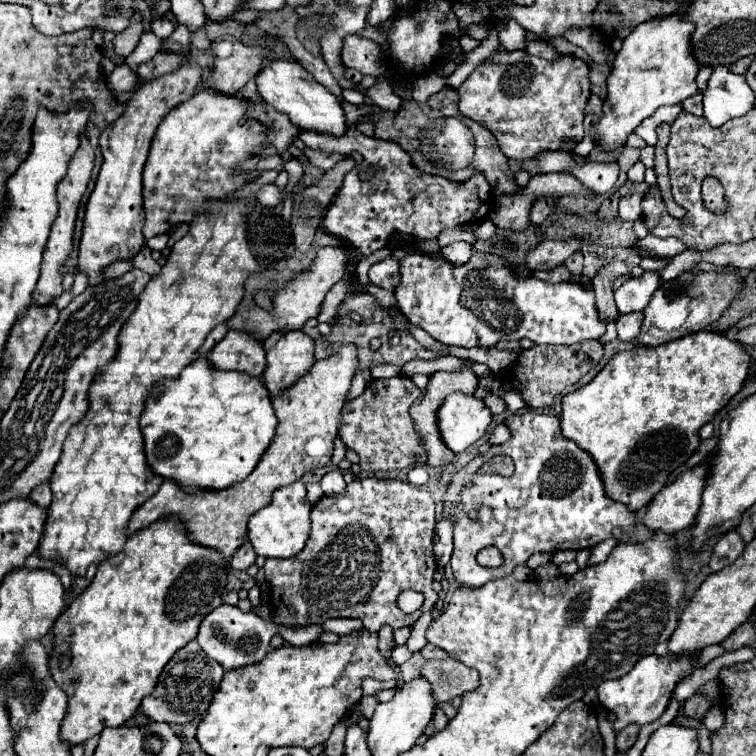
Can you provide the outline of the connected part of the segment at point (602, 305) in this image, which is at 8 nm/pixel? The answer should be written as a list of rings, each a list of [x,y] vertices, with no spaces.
[[[608,260],[608,264],[602,270],[598,270],[596,276],[592,278],[592,288],[596,292],[596,306],[606,322],[618,318],[618,308],[614,304],[614,282],[626,274],[628,266],[622,260]]]

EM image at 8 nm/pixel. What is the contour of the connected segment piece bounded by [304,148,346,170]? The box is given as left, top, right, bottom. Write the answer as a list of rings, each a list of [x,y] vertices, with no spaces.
[[[304,148],[304,154],[306,154],[306,158],[308,158],[314,166],[324,168],[324,170],[330,170],[336,162],[340,162],[342,158],[346,158],[344,154],[324,154],[324,152],[312,150],[312,148]]]

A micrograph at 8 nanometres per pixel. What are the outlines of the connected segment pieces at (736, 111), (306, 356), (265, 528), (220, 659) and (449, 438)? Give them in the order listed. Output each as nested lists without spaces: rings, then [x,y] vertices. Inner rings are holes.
[[[716,66],[704,92],[704,118],[708,124],[722,126],[736,116],[748,114],[752,104],[754,92],[744,76],[732,74],[726,66]]]
[[[292,330],[266,352],[266,360],[264,382],[274,396],[282,394],[314,366],[314,340],[302,330]]]
[[[296,480],[294,484],[288,484],[288,486],[282,486],[280,490],[276,490],[272,494],[272,502],[264,510],[252,514],[248,520],[248,538],[250,538],[256,554],[264,556],[264,558],[296,556],[308,540],[310,510],[312,510],[312,504],[306,498],[306,486],[302,480]]]
[[[222,604],[220,608],[212,610],[200,624],[198,630],[198,644],[202,646],[202,650],[216,660],[224,670],[234,670],[234,668],[242,668],[248,664],[256,664],[260,660],[264,660],[264,656],[268,654],[268,644],[270,638],[278,632],[278,626],[272,622],[262,620],[260,616],[256,616],[254,612],[244,614],[238,606],[230,606],[230,604]]]
[[[460,392],[450,394],[438,410],[440,434],[452,452],[466,452],[468,446],[478,442],[492,422],[492,412],[474,396]]]

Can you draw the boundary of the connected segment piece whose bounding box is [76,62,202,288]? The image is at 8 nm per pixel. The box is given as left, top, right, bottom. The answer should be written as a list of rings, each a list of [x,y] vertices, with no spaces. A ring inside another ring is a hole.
[[[184,62],[180,70],[172,74],[164,74],[156,80],[144,82],[140,88],[134,90],[132,98],[126,102],[124,114],[110,124],[100,134],[100,150],[104,156],[104,164],[100,168],[96,186],[86,202],[86,214],[82,222],[82,238],[78,248],[78,262],[76,272],[82,272],[88,278],[88,286],[104,284],[110,278],[104,276],[104,270],[120,260],[134,258],[144,240],[144,210],[142,210],[142,172],[150,152],[150,142],[162,118],[178,104],[192,98],[198,90],[202,68]]]

